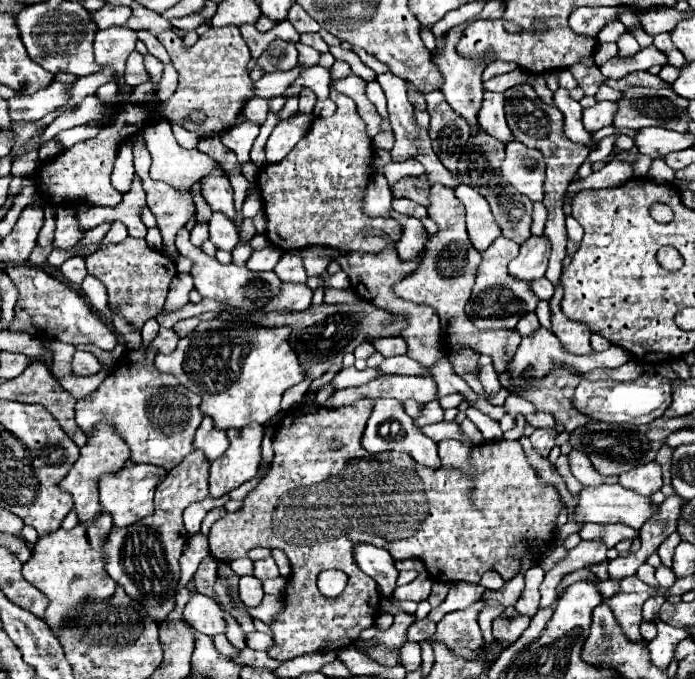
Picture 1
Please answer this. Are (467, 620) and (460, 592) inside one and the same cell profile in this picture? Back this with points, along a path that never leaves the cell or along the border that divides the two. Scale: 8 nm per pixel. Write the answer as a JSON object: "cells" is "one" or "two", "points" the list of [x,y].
{"cells":"two","points":[[436,623],[440,622],[445,614],[465,610],[473,602],[482,599]]}

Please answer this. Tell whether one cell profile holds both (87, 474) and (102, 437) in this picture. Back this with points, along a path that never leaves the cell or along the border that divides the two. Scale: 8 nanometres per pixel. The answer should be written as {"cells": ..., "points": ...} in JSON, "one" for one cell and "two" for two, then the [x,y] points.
{"cells":"one","points":[[101,458]]}

